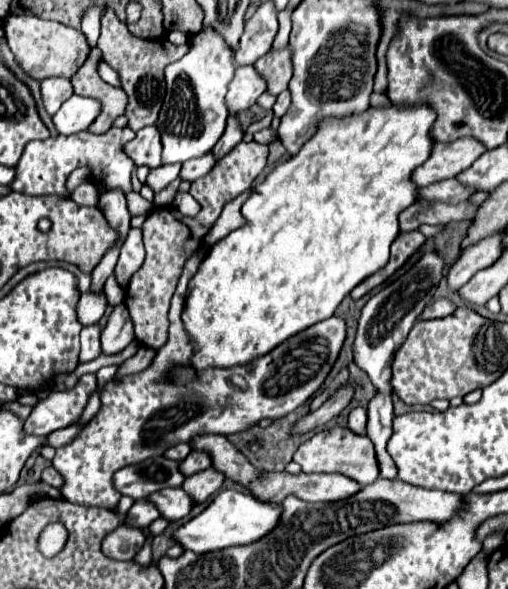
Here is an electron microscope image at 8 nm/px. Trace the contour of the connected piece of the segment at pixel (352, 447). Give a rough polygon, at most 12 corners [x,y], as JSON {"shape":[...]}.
{"shape":[[349,428],[323,430],[293,456],[301,470],[371,484],[371,440]]}

